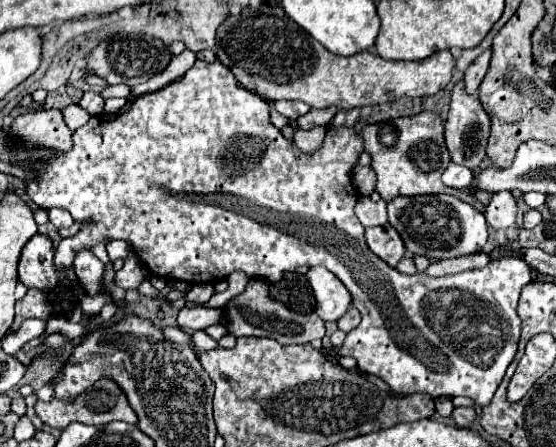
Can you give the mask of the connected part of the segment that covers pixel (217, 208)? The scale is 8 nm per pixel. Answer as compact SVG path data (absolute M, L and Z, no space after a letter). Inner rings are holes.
M195 61L195 65L175 83L155 91L155 93L147 93L137 97L131 107L127 111L119 111L115 115L93 115L83 127L79 127L73 133L73 149L69 153L61 153L55 155L53 159L45 161L45 163L37 163L35 167L31 167L37 175L39 181L29 183L27 185L27 195L31 197L31 201L37 207L43 209L51 209L51 207L63 207L71 213L71 217L75 221L91 221L91 225L87 225L85 229L81 229L75 237L71 239L63 239L55 251L55 265L57 267L69 267L73 265L73 259L77 255L79 249L83 247L93 247L99 241L111 241L111 239L123 239L127 243L133 245L137 257L143 261L143 265L157 277L163 279L175 279L175 281L187 281L191 285L195 283L217 283L221 279L225 279L227 275L231 275L233 271L243 271L253 279L263 279L269 283L277 283L281 281L281 277L289 271L297 271L297 267L325 267L329 269L351 293L353 297L353 305L359 309L361 313L361 323L347 333L343 345L333 347L335 355L351 355L357 359L357 367L369 375L375 375L379 379L383 379L389 389L395 395L409 395L409 393L429 393L433 397L457 397L457 395L465 395L471 397L477 405L487 405L499 383L505 377L505 371L509 367L509 363L515 357L517 351L517 341L519 341L519 331L521 331L521 319L517 315L517 303L519 303L519 293L521 287L525 283L531 281L531 267L517 257L501 257L495 261L489 261L483 269L475 269L475 271L465 271L459 275L445 275L445 277L431 277L427 273L415 273L415 275L401 275L399 271L395 271L393 267L389 267L385 261L381 261L377 255L373 255L373 251L369 251L365 237L363 237L363 227L359 223L359 219L355 217L355 203L359 199L357 189L353 187L351 175L355 171L355 167L359 165L359 155L363 153L363 139L361 135L353 129L353 127L331 127L327 131L325 137L325 149L317 149L315 153L303 153L291 139L285 139L281 135L281 131L269 121L269 103L265 99L261 99L259 95L243 89L233 73L223 67L221 63L203 63L203 61Z

